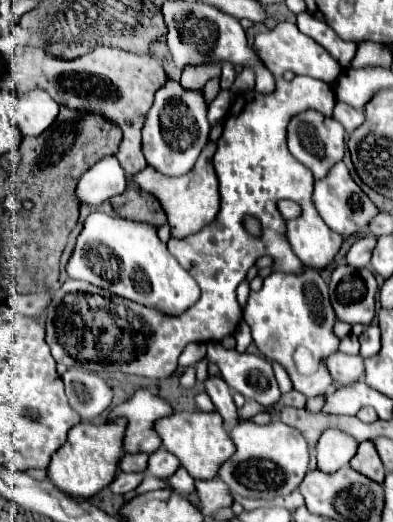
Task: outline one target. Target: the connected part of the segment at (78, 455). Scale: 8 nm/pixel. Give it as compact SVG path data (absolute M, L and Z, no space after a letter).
M116 419L114 423L104 423L104 425L94 425L88 421L76 423L68 431L66 443L52 455L48 463L48 477L50 481L64 493L72 497L92 497L104 487L112 483L112 475L118 471L118 461L122 457L122 435L124 435L126 421Z

